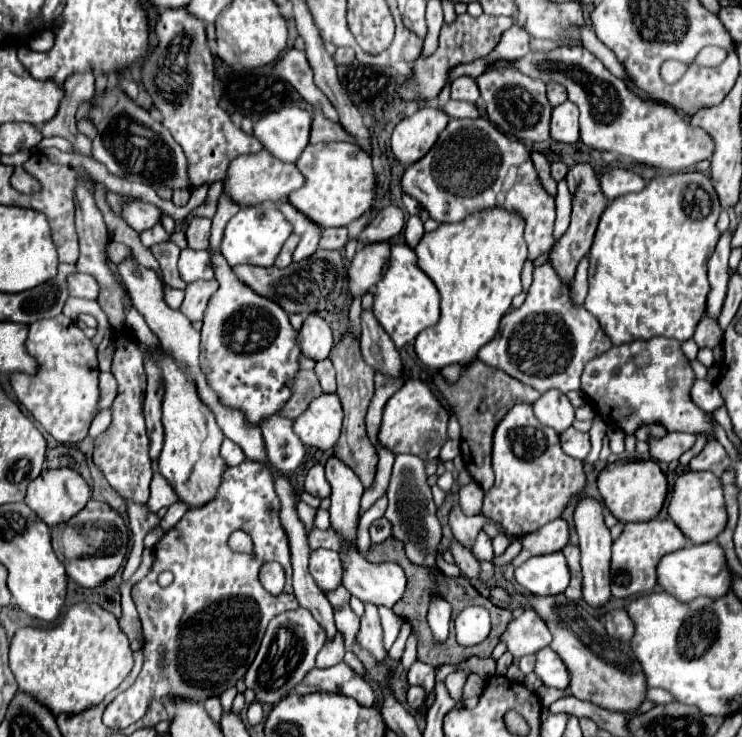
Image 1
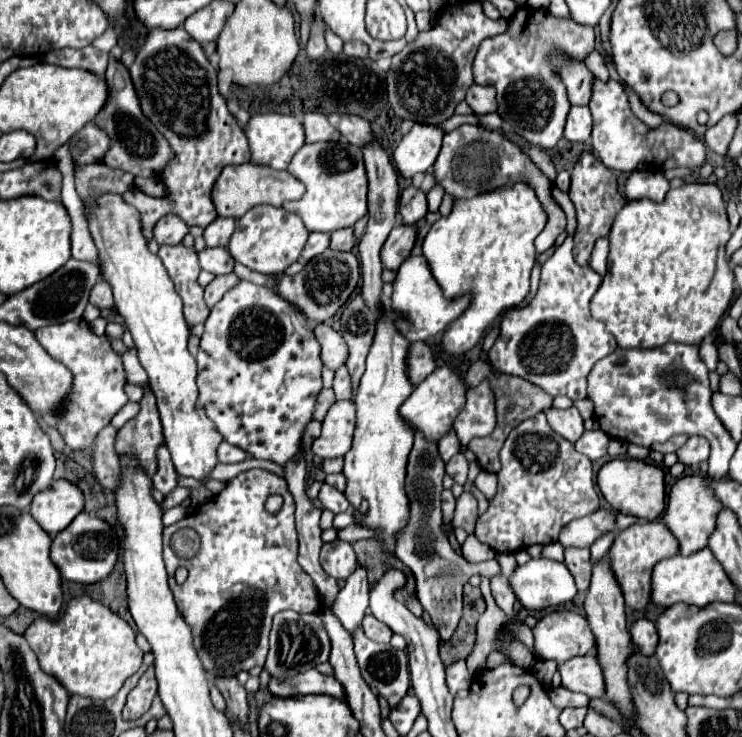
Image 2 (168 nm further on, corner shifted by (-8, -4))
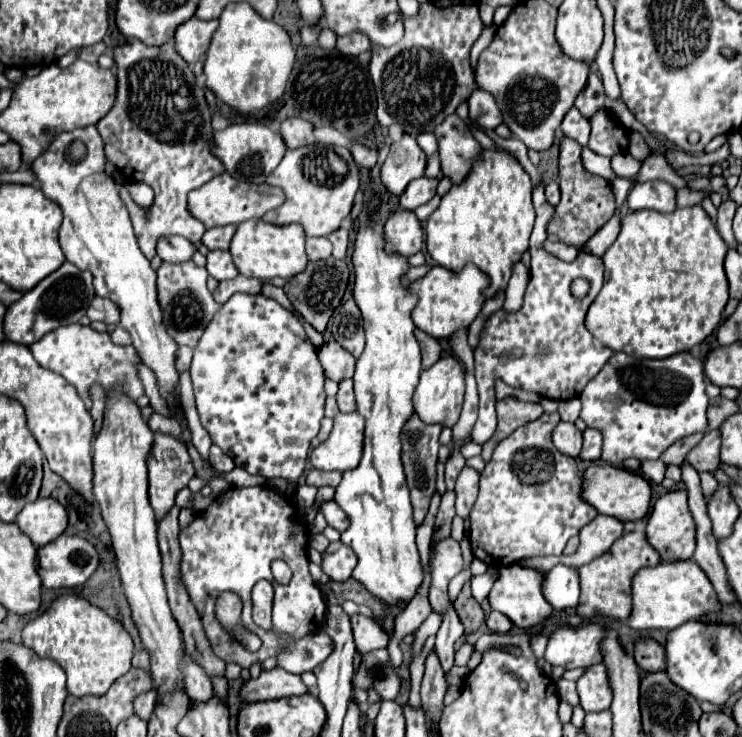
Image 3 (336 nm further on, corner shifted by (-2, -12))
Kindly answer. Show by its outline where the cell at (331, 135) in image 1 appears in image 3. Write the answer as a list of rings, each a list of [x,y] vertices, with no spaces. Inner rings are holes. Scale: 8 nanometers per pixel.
[[[303,118],[283,120],[279,132],[281,132],[287,148],[301,148],[301,146],[307,146],[307,144],[315,144],[313,124],[303,120]]]

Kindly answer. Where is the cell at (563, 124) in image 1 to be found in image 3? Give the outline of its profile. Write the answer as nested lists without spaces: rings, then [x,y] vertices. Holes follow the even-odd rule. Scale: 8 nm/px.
[[[571,108],[571,110],[567,112],[567,116],[563,118],[561,132],[563,132],[567,138],[577,140],[581,146],[587,146],[591,126],[589,126],[589,120],[587,120],[585,116],[581,116],[581,114],[579,114],[579,110],[577,110],[577,108]]]

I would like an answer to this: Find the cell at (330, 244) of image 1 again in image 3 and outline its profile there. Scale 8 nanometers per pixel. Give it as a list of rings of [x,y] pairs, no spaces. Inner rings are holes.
[[[339,228],[339,230],[335,230],[335,232],[329,236],[329,240],[331,240],[331,244],[333,244],[333,258],[339,258],[339,260],[345,258],[347,242],[349,242],[347,236],[349,236],[349,234],[347,234],[345,228]]]

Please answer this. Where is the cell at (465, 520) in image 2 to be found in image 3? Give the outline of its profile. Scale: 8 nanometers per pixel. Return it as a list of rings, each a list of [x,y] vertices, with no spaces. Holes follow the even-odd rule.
[[[465,466],[461,470],[461,474],[457,478],[457,486],[455,486],[455,494],[457,494],[455,510],[457,510],[457,516],[461,516],[463,520],[469,518],[477,492],[479,492],[479,472]]]

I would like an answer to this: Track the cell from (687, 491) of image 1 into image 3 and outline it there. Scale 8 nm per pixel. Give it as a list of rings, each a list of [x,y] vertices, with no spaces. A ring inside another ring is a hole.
[[[671,490],[665,496],[661,496],[655,506],[653,512],[649,514],[647,520],[647,540],[653,548],[657,548],[657,552],[661,554],[663,562],[677,562],[677,560],[689,560],[695,552],[695,522],[687,504],[687,490]]]

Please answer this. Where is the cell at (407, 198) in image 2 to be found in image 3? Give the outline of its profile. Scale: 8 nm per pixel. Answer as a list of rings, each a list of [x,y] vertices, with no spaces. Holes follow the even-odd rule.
[[[421,176],[421,178],[409,182],[409,186],[405,188],[405,192],[399,198],[399,208],[411,212],[411,210],[427,204],[435,196],[435,188],[437,188],[437,178],[431,180],[427,176]]]

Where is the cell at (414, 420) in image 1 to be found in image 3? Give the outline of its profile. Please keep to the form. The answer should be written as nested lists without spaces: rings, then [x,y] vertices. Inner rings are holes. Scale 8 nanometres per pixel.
[[[453,356],[441,358],[429,370],[421,372],[421,380],[419,380],[419,386],[417,386],[415,396],[413,396],[415,412],[427,424],[445,424],[451,428],[459,420],[459,412],[461,412],[461,404],[463,404],[463,392],[465,392],[465,380],[463,380],[461,364]]]

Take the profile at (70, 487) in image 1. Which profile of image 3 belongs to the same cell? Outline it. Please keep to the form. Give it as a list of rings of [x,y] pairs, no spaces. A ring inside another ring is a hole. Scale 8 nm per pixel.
[[[37,498],[17,516],[19,528],[37,548],[57,540],[67,528],[67,510],[55,498]]]

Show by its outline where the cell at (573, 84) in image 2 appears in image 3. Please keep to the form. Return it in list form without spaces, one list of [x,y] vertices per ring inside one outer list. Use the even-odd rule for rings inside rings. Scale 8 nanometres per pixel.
[[[589,74],[585,88],[575,98],[575,108],[585,118],[591,118],[599,108],[603,108],[603,98],[605,98],[605,90],[601,84],[601,78],[597,74]]]

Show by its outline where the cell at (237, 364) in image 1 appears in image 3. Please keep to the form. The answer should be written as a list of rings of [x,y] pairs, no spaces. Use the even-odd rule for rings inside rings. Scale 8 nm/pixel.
[[[235,294],[211,318],[195,346],[191,360],[191,380],[195,390],[197,412],[203,428],[235,464],[249,474],[263,478],[283,478],[289,486],[297,486],[307,464],[309,442],[319,432],[325,408],[323,368],[317,360],[317,350],[307,342],[301,322],[263,294]]]

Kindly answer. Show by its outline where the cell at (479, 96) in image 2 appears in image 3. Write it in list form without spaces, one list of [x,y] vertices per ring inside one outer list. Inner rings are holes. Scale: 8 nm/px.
[[[475,90],[471,98],[467,100],[469,104],[469,118],[475,120],[479,126],[493,130],[501,124],[501,110],[495,104],[495,98],[485,92],[485,90]]]

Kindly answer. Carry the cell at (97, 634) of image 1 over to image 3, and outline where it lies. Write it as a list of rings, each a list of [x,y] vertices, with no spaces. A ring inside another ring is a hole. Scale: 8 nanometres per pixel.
[[[61,596],[57,598],[47,612],[33,618],[23,628],[23,644],[35,650],[37,656],[55,660],[67,674],[67,692],[73,696],[105,696],[111,684],[131,670],[133,658],[133,640],[123,628],[121,622],[109,618],[101,608],[89,604],[85,598],[79,596]]]

